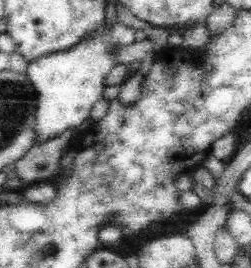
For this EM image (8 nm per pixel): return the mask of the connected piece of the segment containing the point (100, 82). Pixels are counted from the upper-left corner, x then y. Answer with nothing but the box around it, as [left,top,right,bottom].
[25,21,135,144]

